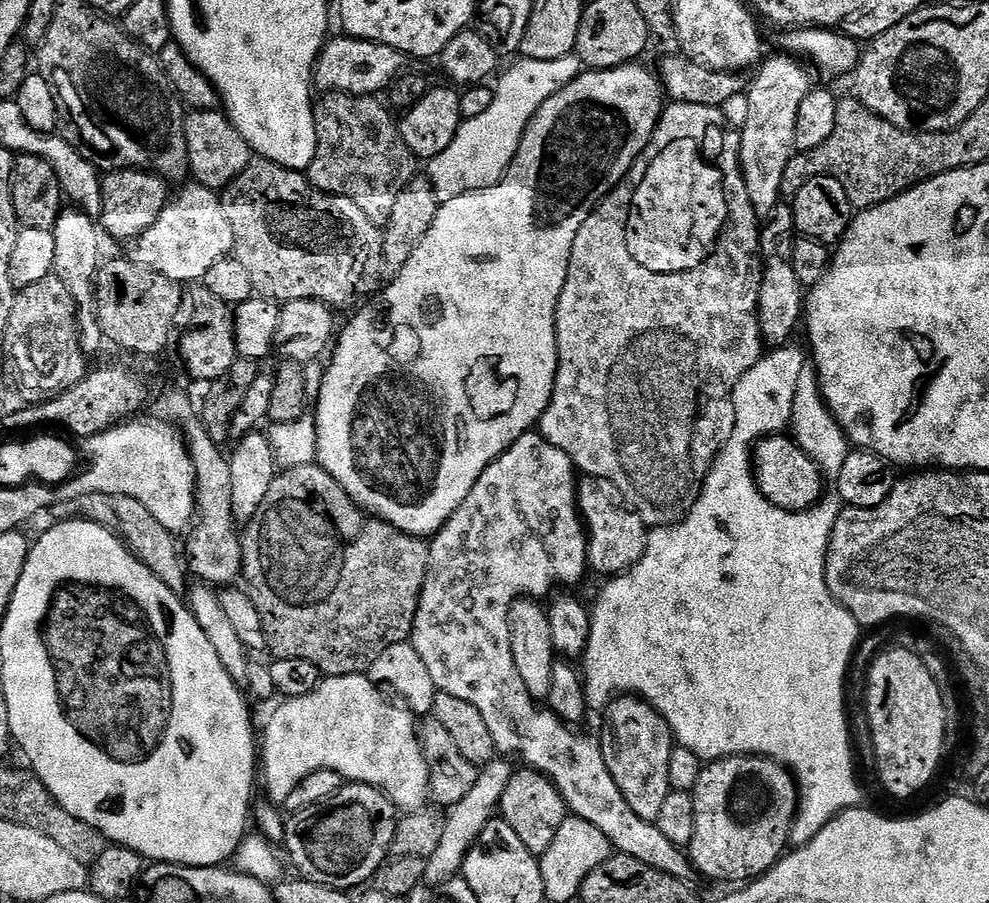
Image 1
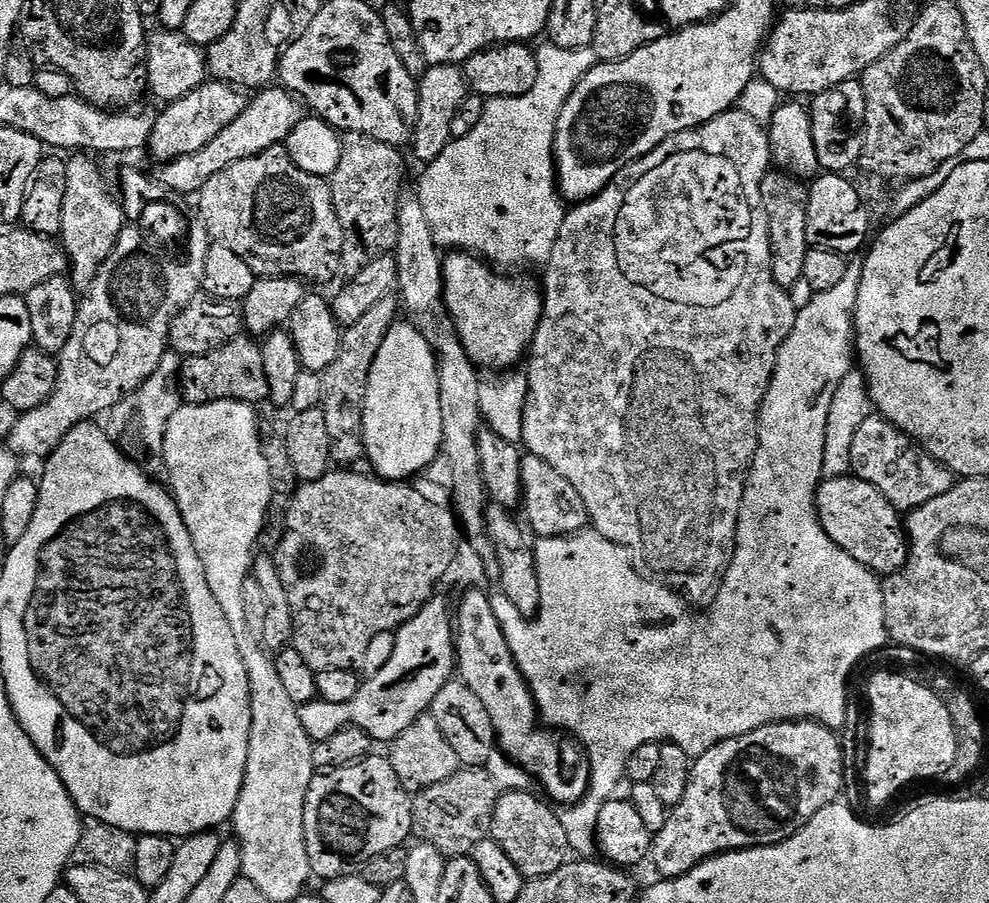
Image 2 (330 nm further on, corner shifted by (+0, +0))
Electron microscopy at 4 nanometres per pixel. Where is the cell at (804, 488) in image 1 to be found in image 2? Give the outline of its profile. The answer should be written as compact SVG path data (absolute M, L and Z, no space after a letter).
M847 474L832 479L821 479L816 489L816 516L820 519L822 530L846 554L854 558L864 568L874 574L899 572L908 560L906 528L901 513L870 482L857 480Z

